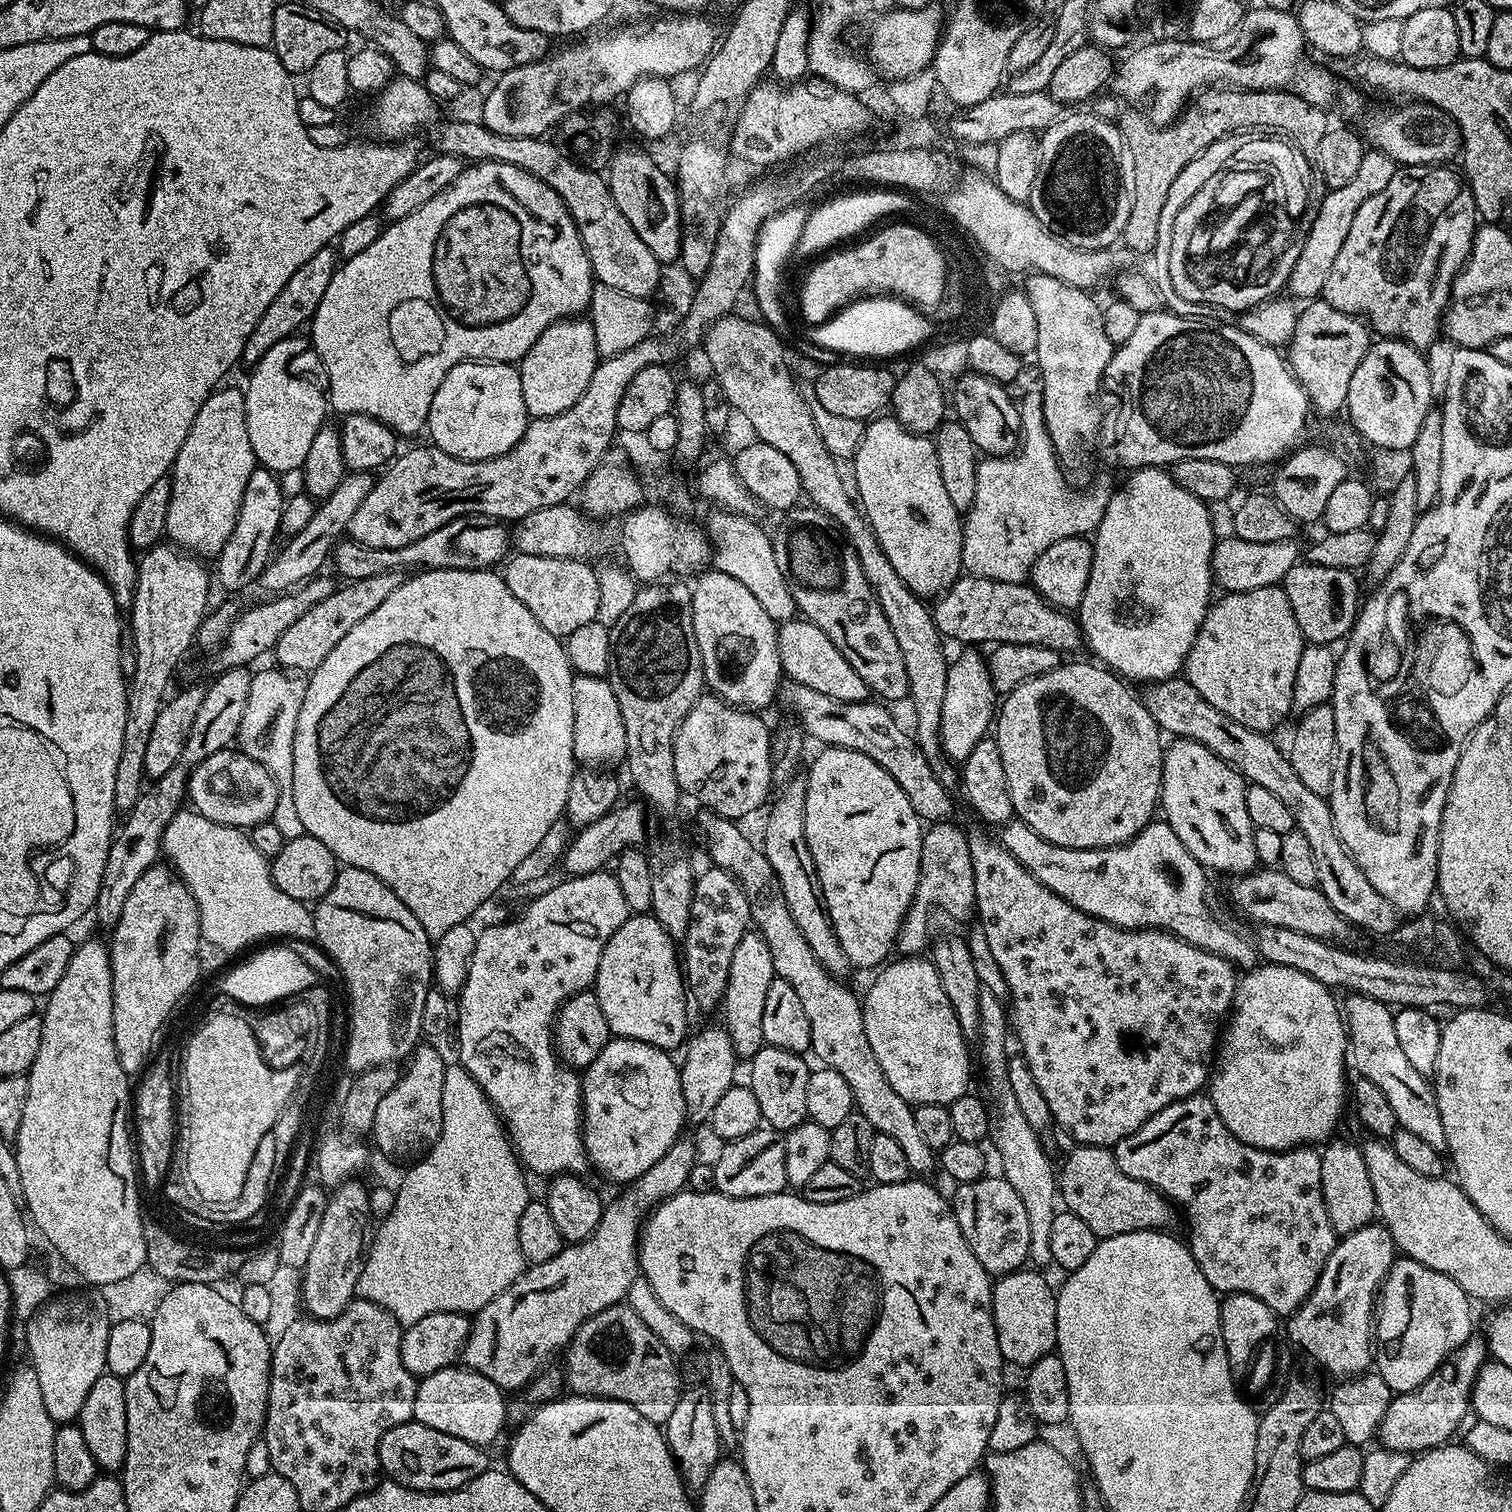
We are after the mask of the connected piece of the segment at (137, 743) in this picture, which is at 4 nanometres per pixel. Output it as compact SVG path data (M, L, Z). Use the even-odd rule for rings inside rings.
M168 542L156 544L153 548L149 548L147 552L139 557L138 567L136 570L136 593L132 595L132 606L130 615L132 615L132 644L136 647L136 665L130 668L130 683L128 684L128 709L126 710L126 730L122 730L122 758L118 758L118 774L114 774L114 802L117 809L127 810L134 806L134 802L138 802L138 798L143 794L146 787L146 777L144 767L146 766L146 742L150 742L150 733L154 730L154 722L160 713L160 707L164 704L166 697L169 695L168 683L172 680L172 675L176 672L176 667L184 660L184 655L196 644L196 632L200 629L200 624L204 621L206 613L209 611L208 604L208 576L210 580L210 572L204 569L205 561L197 558Z

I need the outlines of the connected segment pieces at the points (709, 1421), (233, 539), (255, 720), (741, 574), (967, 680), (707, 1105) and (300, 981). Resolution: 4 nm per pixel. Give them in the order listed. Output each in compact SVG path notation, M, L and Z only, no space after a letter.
M688 1386L678 1398L678 1406L674 1406L674 1414L670 1414L666 1425L668 1448L676 1460L680 1476L684 1479L684 1487L699 1494L706 1486L706 1478L710 1478L710 1470L722 1459L722 1445L718 1426L714 1422L714 1406L710 1406L710 1394L707 1387Z
M257 466L250 474L250 482L246 482L246 490L242 494L242 506L238 510L234 530L230 530L230 538L226 538L226 546L222 546L220 555L214 560L215 579L217 576L221 586L228 592L243 593L248 589L260 577L262 570L274 555L286 499L286 492L280 489L280 484L276 480L279 480L277 473L270 472L263 466Z
M268 668L265 672L256 672L250 682L250 699L246 702L246 711L242 713L242 726L238 737L238 748L254 762L266 764L291 764L294 766L294 730L298 726L298 710L302 710L302 698L306 687L305 681L291 680L289 673Z
M714 510L706 523L709 539L715 544L712 564L715 569L739 580L764 606L768 616L781 624L797 615L796 603L790 594L778 564L774 558L771 535L753 517L738 515L727 510Z
M964 650L961 652L964 653L956 661L953 659L948 665L946 694L943 695L941 714L941 746L944 748L945 755L953 762L963 762L966 758L970 758L974 746L978 746L978 742L989 735L998 711L998 693L990 678L987 659L979 656L976 653L979 651L976 650Z
M723 1026L704 1028L695 1036L696 1033L687 1041L688 1053L684 1056L684 1064L682 1060L679 1065L684 1111L689 1125L700 1124L703 1120L704 1123L711 1121L714 1106L718 1106L722 1094L726 1094L726 1090L730 1090L737 1079L738 1065L736 1051Z
M286 946L263 948L257 949L256 954L234 967L225 976L222 982L223 990L221 990L225 997L248 1008L250 1006L264 1008L317 985L313 966L294 949Z

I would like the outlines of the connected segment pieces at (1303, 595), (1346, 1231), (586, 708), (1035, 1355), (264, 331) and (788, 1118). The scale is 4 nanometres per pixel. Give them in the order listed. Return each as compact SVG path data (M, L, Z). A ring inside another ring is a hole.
M1298 562L1288 571L1282 587L1286 598L1290 598L1290 610L1294 610L1294 618L1298 618L1298 626L1307 643L1335 645L1336 640L1343 641L1351 632L1362 607L1356 576L1355 571L1307 562Z
M1332 1138L1320 1152L1322 1162L1322 1198L1326 1202L1326 1214L1337 1237L1349 1236L1354 1230L1362 1230L1377 1219L1374 1186L1370 1186L1370 1173L1366 1171L1366 1158L1361 1145L1348 1140Z
M573 675L574 690L574 758L592 770L604 770L608 764L621 763L626 750L626 726L622 726L622 709L610 682L603 676Z
M1021 1270L999 1277L992 1285L992 1317L998 1334L998 1350L1009 1365L1030 1366L1044 1356L1053 1355L1056 1346L1056 1292L1040 1270Z
M329 246L318 250L314 258L308 259L303 266L298 266L294 274L290 277L290 282L282 286L282 291L278 293L278 298L270 302L270 307L266 309L266 314L258 318L258 326L254 326L250 338L246 338L246 346L242 357L243 363L254 366L278 342L282 342L288 336L297 335L301 331L300 327L307 325L312 316L318 310L318 302L322 302L322 294L326 294L326 286L330 286L330 278L336 273L338 267L338 252L335 247Z
M762 1047L754 1054L748 1068L747 1087L752 1089L754 1098L758 1098L758 1110L762 1110L762 1121L767 1127L787 1134L792 1128L808 1120L806 1110L806 1082L810 1065L798 1052L781 1048Z

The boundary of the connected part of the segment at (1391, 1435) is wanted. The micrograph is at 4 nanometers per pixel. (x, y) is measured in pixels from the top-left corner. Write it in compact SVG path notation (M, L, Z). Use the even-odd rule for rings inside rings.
M1473 1334L1466 1343L1458 1346L1458 1350L1454 1350L1441 1362L1438 1370L1434 1370L1434 1374L1421 1387L1395 1395L1390 1406L1387 1407L1386 1418L1380 1423L1376 1435L1379 1445L1392 1451L1411 1455L1439 1448L1447 1443L1453 1437L1451 1435L1457 1430L1466 1414L1469 1415L1473 1384L1478 1378L1481 1366L1486 1363L1489 1356L1487 1343L1481 1337L1479 1340L1479 1335Z

